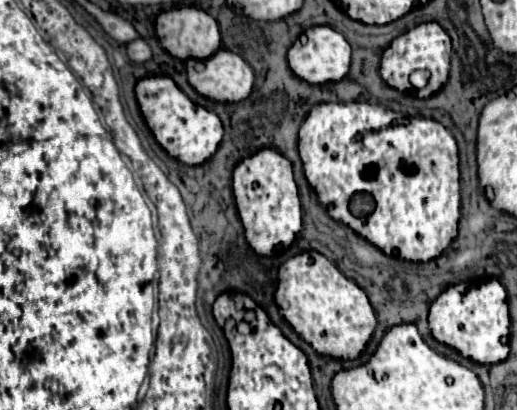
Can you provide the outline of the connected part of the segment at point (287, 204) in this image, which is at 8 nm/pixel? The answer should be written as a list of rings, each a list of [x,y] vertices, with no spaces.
[[[260,149],[234,167],[234,199],[248,245],[258,255],[272,255],[276,245],[290,247],[302,229],[302,207],[292,163],[276,149]]]

